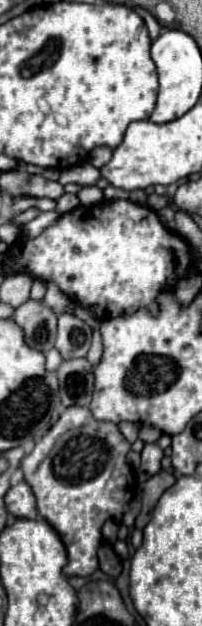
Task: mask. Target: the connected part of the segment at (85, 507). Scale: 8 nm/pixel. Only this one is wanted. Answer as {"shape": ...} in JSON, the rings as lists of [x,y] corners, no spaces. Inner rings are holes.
{"shape":[[[72,406],[60,416],[60,422],[24,456],[20,468],[24,482],[36,496],[38,514],[60,536],[68,552],[66,576],[90,576],[98,570],[98,544],[102,540],[102,524],[112,518],[120,520],[132,500],[136,478],[126,462],[130,444],[116,424],[98,422],[88,408]]]}

